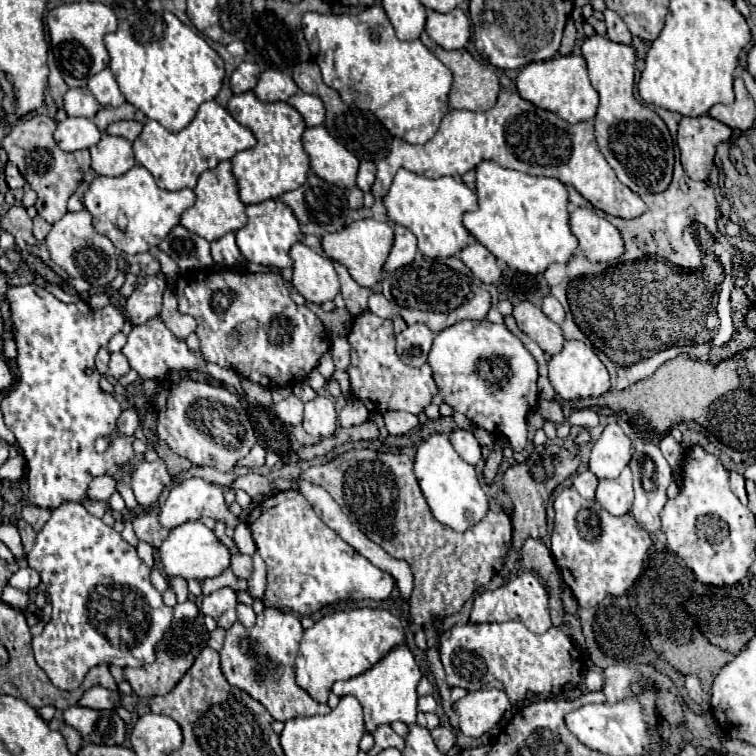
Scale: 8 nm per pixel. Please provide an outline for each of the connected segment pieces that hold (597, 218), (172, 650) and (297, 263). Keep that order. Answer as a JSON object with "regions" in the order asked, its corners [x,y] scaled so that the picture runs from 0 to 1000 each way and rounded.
{"regions":[[[[759,274],[754,282],[754,300],[767,329],[783,348],[804,348],[825,335],[820,306],[786,276]]],[[[267,811],[259,819],[230,821],[228,829],[220,835],[217,845],[212,848],[209,858],[206,858],[206,874],[198,877],[198,880],[183,882],[183,885],[167,882],[164,885],[164,898],[175,906],[175,911],[183,922],[198,925],[198,922],[206,922],[206,919],[220,919],[243,896],[243,890],[254,882],[254,877],[259,874],[265,861],[272,856],[272,851],[275,851],[275,832],[270,827],[270,813]]],[[[392,321],[384,329],[384,340],[389,343],[386,374],[392,385],[413,401],[442,398],[442,393],[450,388],[450,372],[439,345],[423,340],[402,321]]]]}

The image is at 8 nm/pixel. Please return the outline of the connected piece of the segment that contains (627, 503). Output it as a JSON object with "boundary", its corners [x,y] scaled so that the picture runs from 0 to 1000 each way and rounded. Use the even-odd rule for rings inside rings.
{"boundary":[[[828,618],[817,634],[796,634],[788,647],[788,663],[810,681],[828,681],[836,671],[836,626]]]}

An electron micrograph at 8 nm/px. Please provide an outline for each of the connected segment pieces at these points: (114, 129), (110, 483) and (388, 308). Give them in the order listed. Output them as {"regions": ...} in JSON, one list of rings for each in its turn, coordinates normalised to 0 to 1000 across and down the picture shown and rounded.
{"regions":[[[[153,160],[140,171],[143,179],[156,179],[169,187],[177,187],[185,179],[185,173],[188,173],[188,165],[183,160]]],[[[135,628],[119,636],[116,642],[116,657],[127,660],[130,665],[146,665],[146,655],[153,647],[153,636],[146,628]]],[[[495,388],[489,396],[487,396],[487,409],[505,419],[505,422],[519,422],[524,417],[524,409],[519,406],[519,401],[505,390],[505,388]]]]}

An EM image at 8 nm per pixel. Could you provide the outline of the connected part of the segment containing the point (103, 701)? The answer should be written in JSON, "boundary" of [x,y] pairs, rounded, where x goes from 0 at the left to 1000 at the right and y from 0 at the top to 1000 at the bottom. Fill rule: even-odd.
{"boundary":[[[122,909],[111,917],[103,933],[108,935],[122,935],[122,938],[151,938],[159,930],[159,917],[146,914],[140,909]]]}

